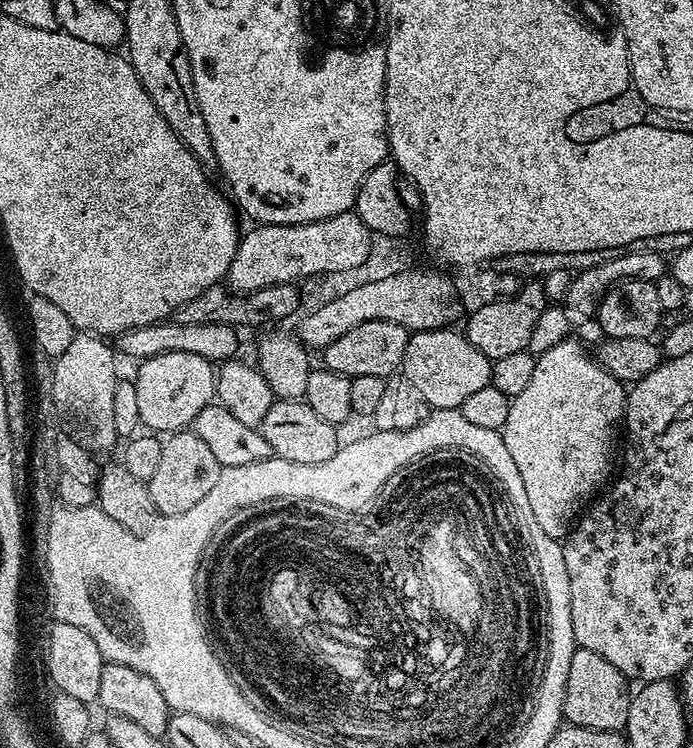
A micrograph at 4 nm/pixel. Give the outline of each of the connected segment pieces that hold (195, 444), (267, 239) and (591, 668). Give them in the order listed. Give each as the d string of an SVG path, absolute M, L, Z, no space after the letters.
M191 430L171 433L162 443L162 459L156 469L154 478L150 478L146 482L150 490L150 498L154 498L157 513L161 517L186 514L186 510L190 510L190 506L202 502L202 498L206 498L206 494L210 494L210 489L218 486L220 470L218 458L214 458L210 446L206 446L206 442L202 442L202 438L198 438L198 434L194 434Z
M355 211L334 214L334 218L322 218L318 222L305 224L256 224L249 232L245 231L241 235L240 244L228 267L226 284L233 293L247 294L278 284L296 284L299 276L324 278L333 272L353 269L366 261L373 237L372 229L356 216Z
M577 647L574 658L570 658L570 672L566 678L563 719L578 728L620 732L627 729L631 701L630 684L624 675L610 666L602 654Z

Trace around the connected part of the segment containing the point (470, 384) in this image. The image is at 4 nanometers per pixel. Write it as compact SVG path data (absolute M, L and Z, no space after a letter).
M451 327L435 328L409 335L402 375L418 390L429 409L459 408L470 394L491 385L492 361L482 354L482 350L474 350L474 346L470 346L463 331Z

